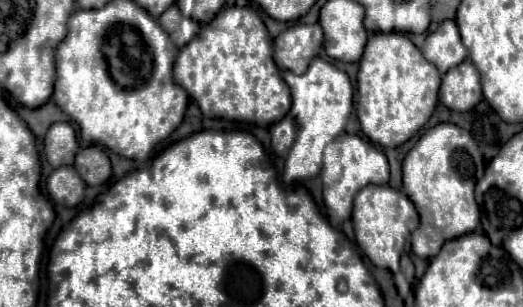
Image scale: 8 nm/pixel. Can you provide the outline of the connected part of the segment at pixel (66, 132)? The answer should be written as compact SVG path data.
M54 123L44 139L44 153L48 163L56 169L62 165L72 165L78 151L76 133L70 123Z

